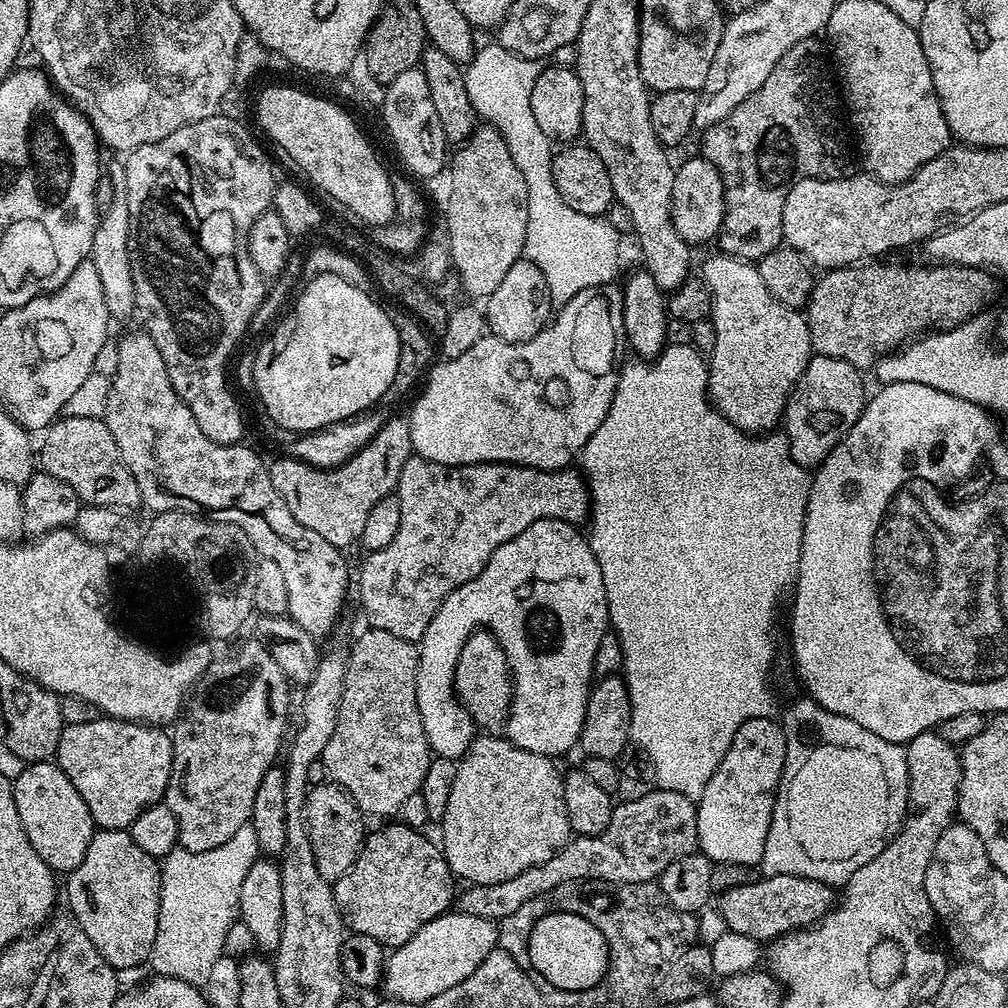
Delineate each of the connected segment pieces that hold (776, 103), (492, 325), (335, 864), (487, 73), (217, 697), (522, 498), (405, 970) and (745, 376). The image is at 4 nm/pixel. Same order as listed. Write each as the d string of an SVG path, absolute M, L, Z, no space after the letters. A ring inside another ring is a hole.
M813 38L790 46L770 70L770 78L746 102L702 132L703 159L719 172L725 201L740 207L740 212L727 213L723 231L732 240L748 240L746 256L752 262L781 247L782 210L796 181L845 180L857 171L848 149L848 132L835 112L832 76L818 41Z
M521 258L506 270L506 278L492 296L487 297L486 324L495 335L512 344L521 344L542 331L554 316L554 301L550 294L550 286L546 286L546 274L538 270L538 266L529 258Z
M325 782L309 791L308 805L304 808L304 819L308 821L308 837L312 843L314 858L318 862L318 870L329 882L339 880L352 869L361 848L364 847L365 817L360 808L339 784Z
M481 47L466 68L464 85L472 99L477 117L484 116L491 127L497 128L505 142L512 145L512 132L520 132L520 124L534 123L534 110L530 110L530 90L542 70L539 60L523 60L505 48Z
M253 638L237 652L221 660L220 657L213 659L194 688L172 736L172 773L163 803L168 805L170 814L174 814L178 822L179 847L188 852L205 852L225 844L243 824L251 821L254 794L258 794L258 786L262 786L262 778L268 769L277 763L290 685L282 670L278 670L278 662L274 662L267 643Z
M415 454L409 456L407 462L402 466L400 481L396 483L396 491L394 493L400 499L400 505L402 506L402 522L398 522L398 534L394 534L394 542L390 542L390 546L386 546L377 552L367 553L366 559L368 561L360 568L360 604L364 607L365 618L369 620L367 623L378 630L386 630L386 634L394 634L403 640L419 642L423 640L434 614L438 614L444 599L455 588L460 588L466 582L478 578L478 574L482 574L482 570L488 565L488 559L492 557L494 550L498 550L498 546L510 542L510 538L518 538L518 534L522 534L522 530L526 530L526 526L530 526L539 520L564 520L568 524L583 525L583 520L585 523L590 516L588 485L577 473L576 477L574 473L568 471L529 468L525 465L511 462L485 462L482 464L445 466L436 464L433 460L425 460L423 456Z
M445 914L424 924L401 948L387 957L382 988L391 999L404 1000L413 1006L434 998L450 986L458 986L462 978L474 974L480 963L498 944L498 928L491 920L463 914Z
M712 256L704 264L704 273L702 279L709 288L712 289L712 314L711 321L716 331L716 345L710 354L710 371L708 374L708 399L715 411L721 416L736 425L737 428L744 429L749 434L768 434L773 431L772 428L781 423L784 415L784 409L788 407L788 398L796 391L796 383L802 378L802 374L806 370L808 361L814 355L812 347L812 335L808 329L808 321L795 308L787 308L784 304L779 304L770 294L770 290L766 290L766 282L762 282L759 267L755 263L749 262L747 259L735 260L732 256Z

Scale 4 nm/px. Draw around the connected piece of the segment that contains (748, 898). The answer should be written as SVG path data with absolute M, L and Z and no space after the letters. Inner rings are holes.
M785 872L779 874L772 874L769 875L767 878L768 880L752 880L749 884L736 884L733 886L732 889L729 890L728 893L725 894L724 897L720 900L720 912L718 908L718 916L724 919L723 927L730 932L737 932L738 934L742 934L743 936L748 936L754 941L757 942L770 942L774 940L778 936L784 936L787 932L794 932L802 928L807 928L823 918L823 916L828 913L828 911L833 907L834 904L834 896L832 900L832 892L833 889L829 887L829 885L823 884L820 880L811 880L810 878L806 878L804 875L802 876L791 876L790 874L786 874Z

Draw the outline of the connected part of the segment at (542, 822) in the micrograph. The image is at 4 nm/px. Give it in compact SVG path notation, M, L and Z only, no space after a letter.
M492 734L481 735L473 743L457 763L454 790L450 790L450 802L442 821L442 851L453 877L460 879L461 876L469 885L506 882L508 878L546 862L568 843L570 829L564 805L564 782L552 764L555 763L549 757L517 748L511 740Z

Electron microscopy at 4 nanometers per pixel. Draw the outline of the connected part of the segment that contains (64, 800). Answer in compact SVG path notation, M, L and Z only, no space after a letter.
M55 762L29 763L22 774L18 774L12 793L14 806L18 806L18 818L26 830L26 838L53 873L67 874L77 868L92 840L94 825L82 794L74 790L74 782L66 778L60 765Z

